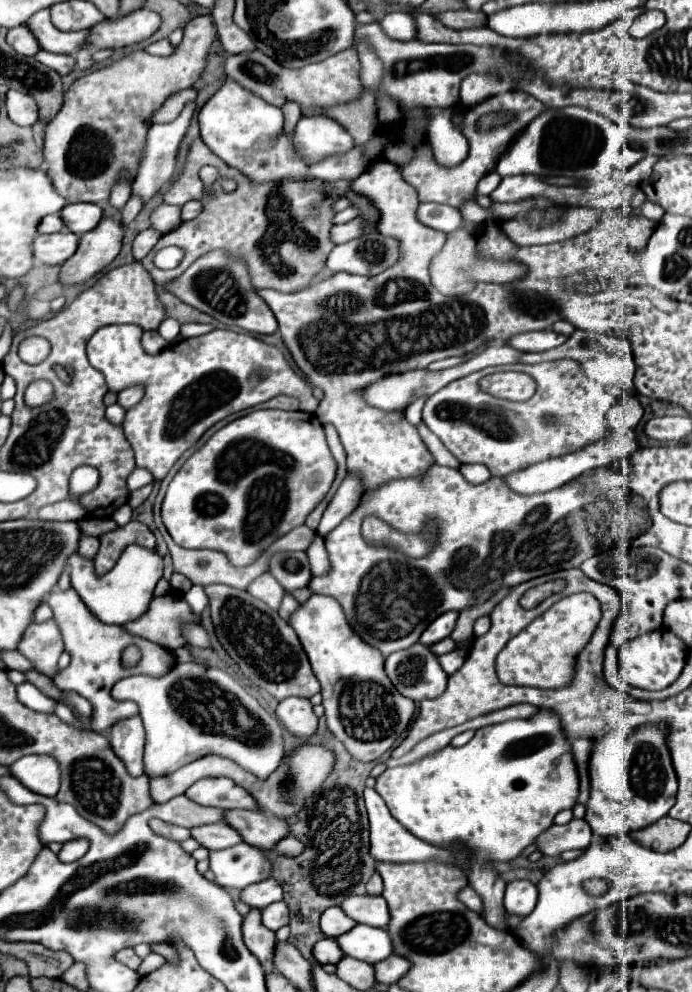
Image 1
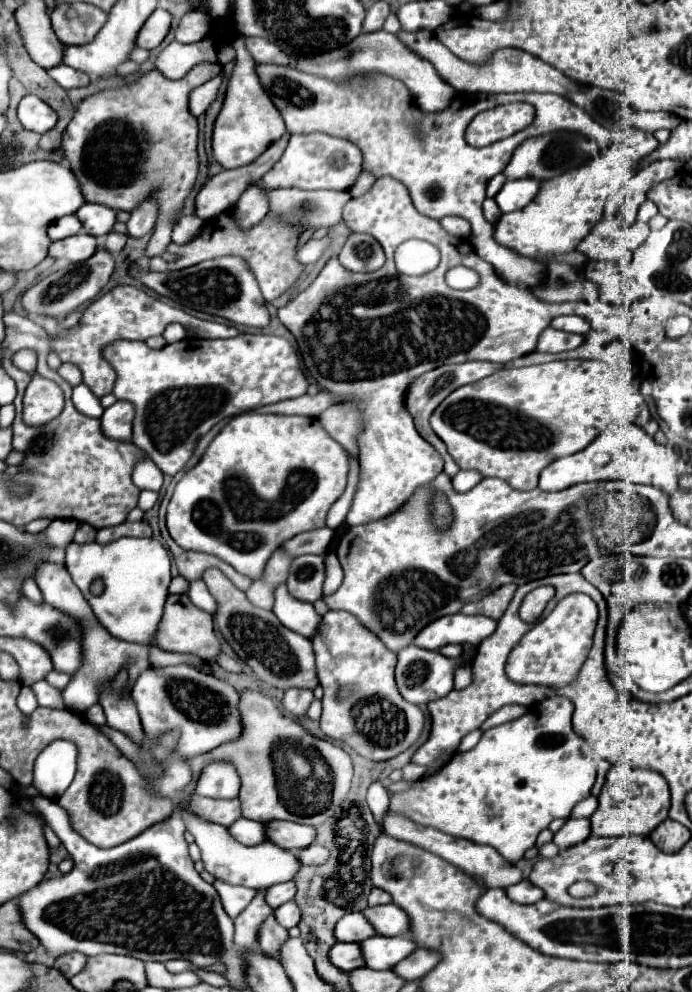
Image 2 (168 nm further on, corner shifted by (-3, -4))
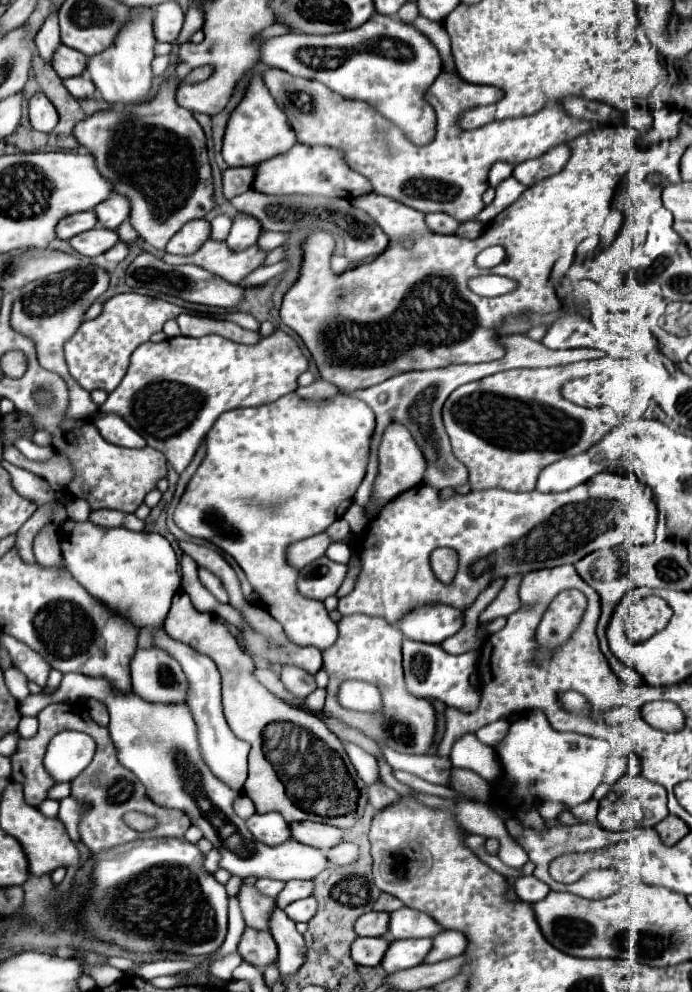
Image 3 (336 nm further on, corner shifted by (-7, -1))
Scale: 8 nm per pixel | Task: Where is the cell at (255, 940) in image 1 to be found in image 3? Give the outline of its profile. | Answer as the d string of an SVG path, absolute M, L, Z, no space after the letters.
M258 879L256 881L256 889L266 895L266 897L276 897L282 889L284 889L284 883L280 881L274 881L274 879Z

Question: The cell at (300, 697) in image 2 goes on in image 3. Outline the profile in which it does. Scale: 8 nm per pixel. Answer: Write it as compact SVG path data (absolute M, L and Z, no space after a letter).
M282 667L282 683L284 687L298 699L306 699L314 689L314 677L308 675L306 671L300 671L298 667Z

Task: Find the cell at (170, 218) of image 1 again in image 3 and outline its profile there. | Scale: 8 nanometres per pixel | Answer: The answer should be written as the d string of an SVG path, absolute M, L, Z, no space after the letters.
M192 219L170 239L170 243L166 245L166 251L178 253L178 255L190 255L208 237L210 237L210 223L206 219Z

